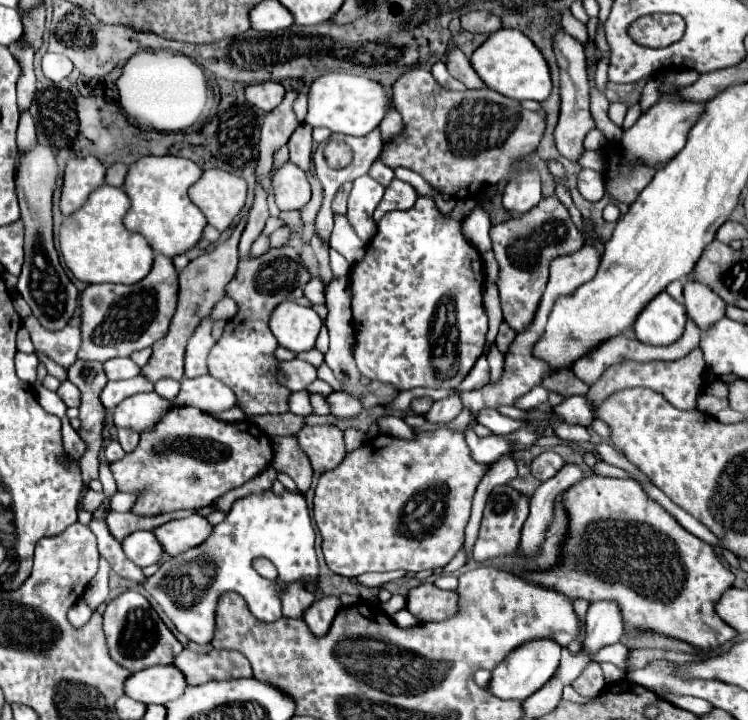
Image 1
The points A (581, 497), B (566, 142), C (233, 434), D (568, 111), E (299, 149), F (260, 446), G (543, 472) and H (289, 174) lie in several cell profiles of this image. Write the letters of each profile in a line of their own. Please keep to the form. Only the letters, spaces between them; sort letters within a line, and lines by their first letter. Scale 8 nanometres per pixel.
A
B D
C F
E
G
H

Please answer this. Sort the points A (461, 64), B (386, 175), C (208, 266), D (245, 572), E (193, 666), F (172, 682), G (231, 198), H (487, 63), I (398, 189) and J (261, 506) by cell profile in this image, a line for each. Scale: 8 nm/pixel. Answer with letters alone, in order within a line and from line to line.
A
B
C
D J
E
F
G
H
I

